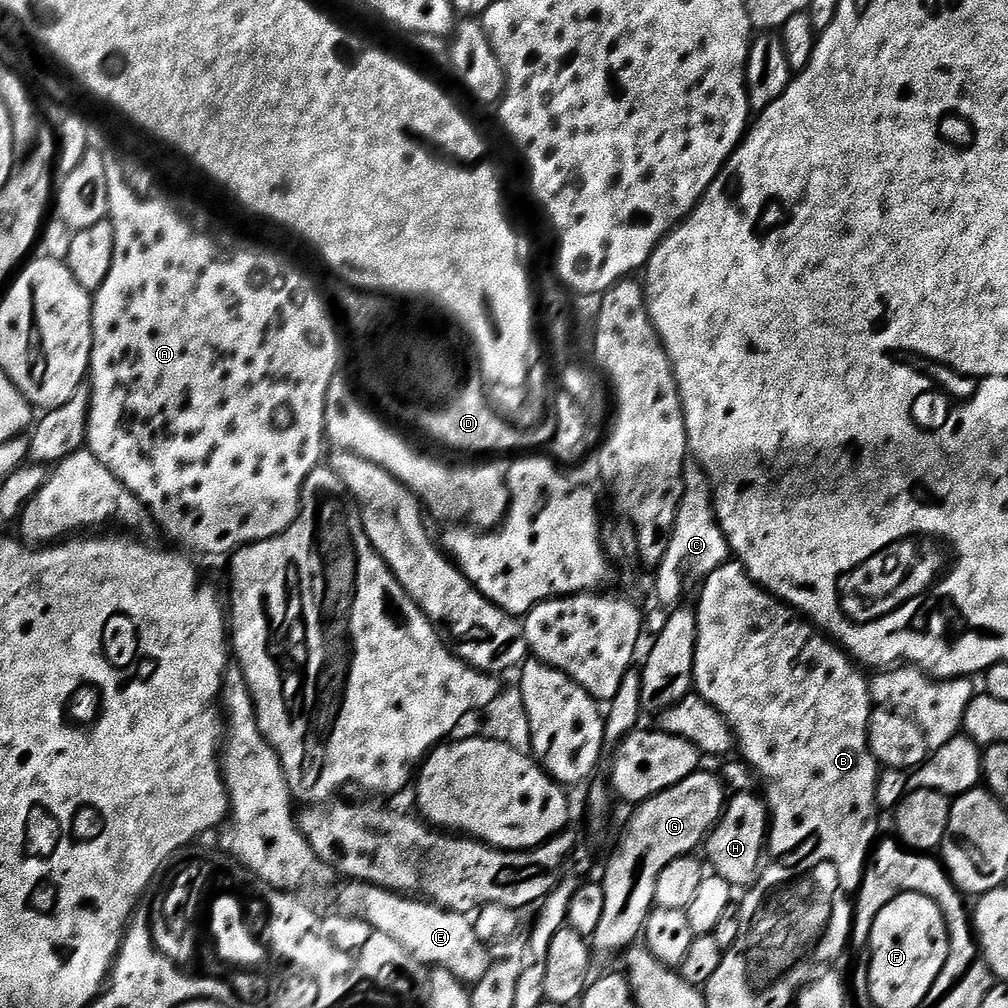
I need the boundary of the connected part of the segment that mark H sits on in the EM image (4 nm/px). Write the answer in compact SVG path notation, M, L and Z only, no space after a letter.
M755 791L738 792L727 797L724 813L719 823L708 833L706 849L707 863L712 863L711 871L715 875L726 878L733 889L744 890L755 884L757 875L766 856L770 813L763 799L756 797Z

